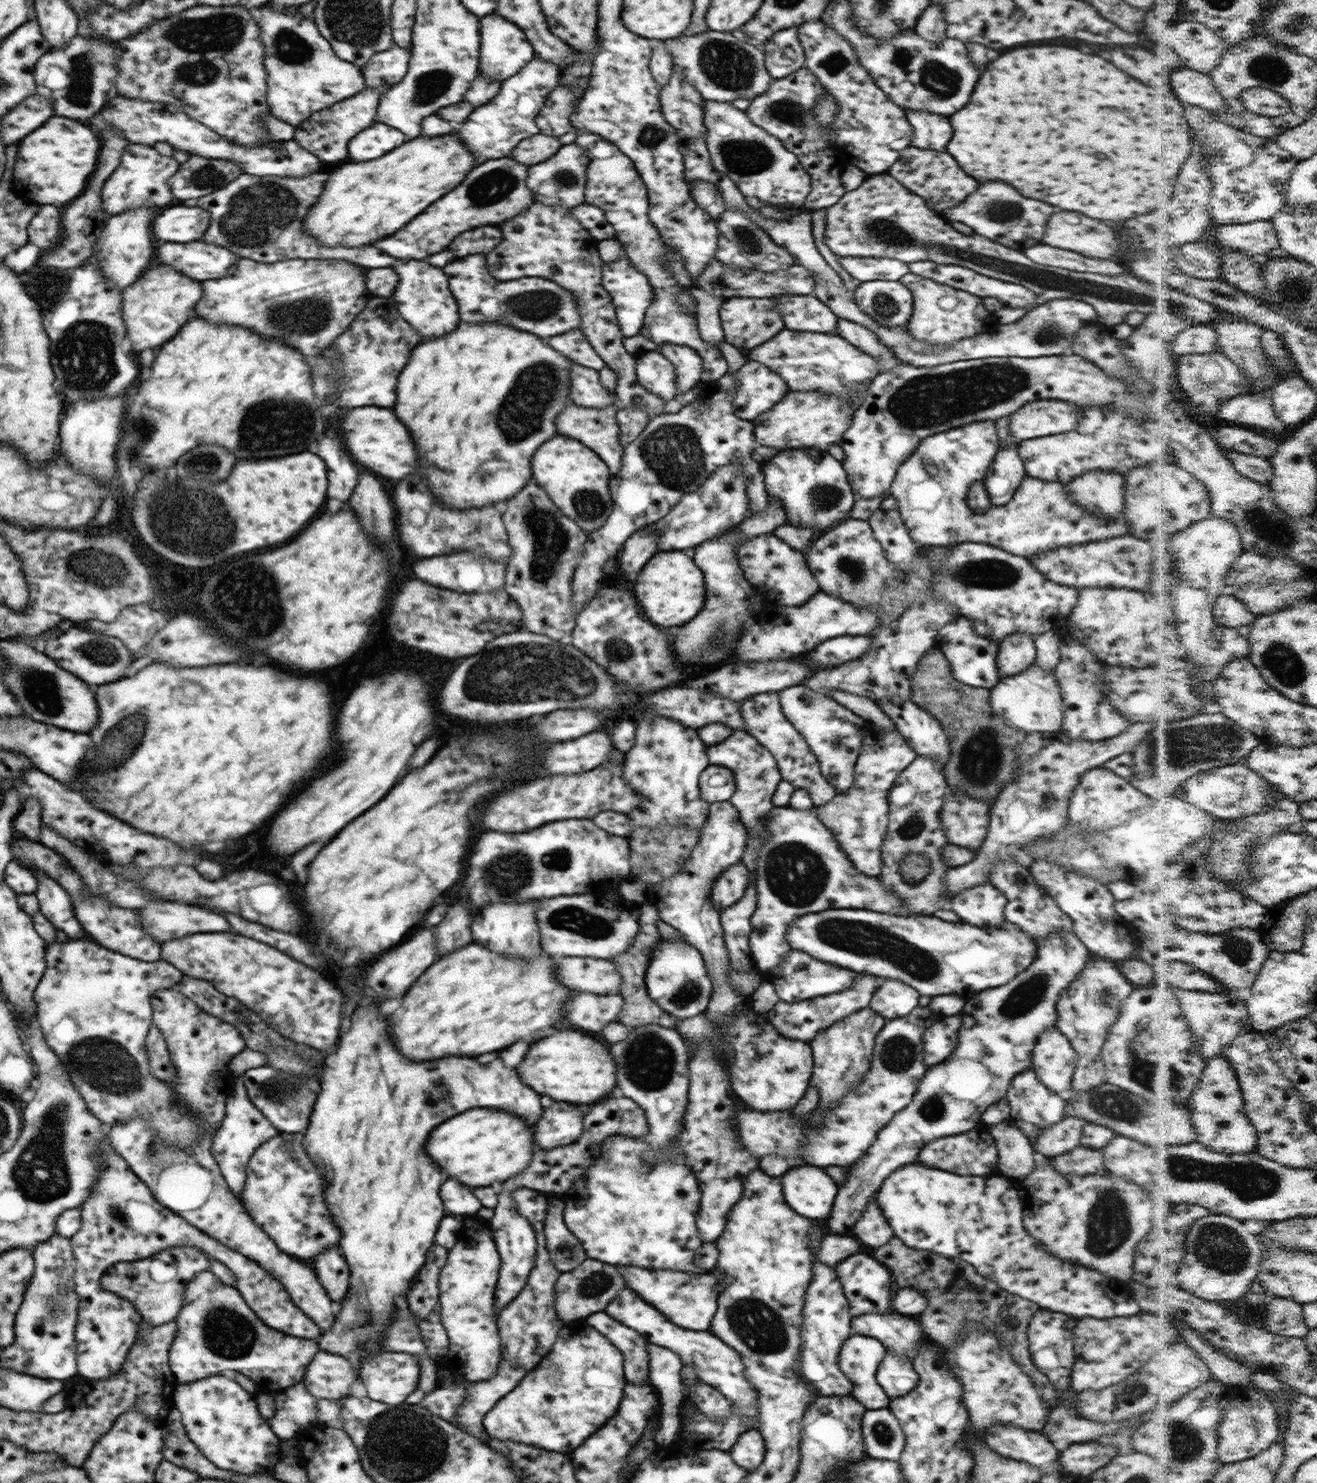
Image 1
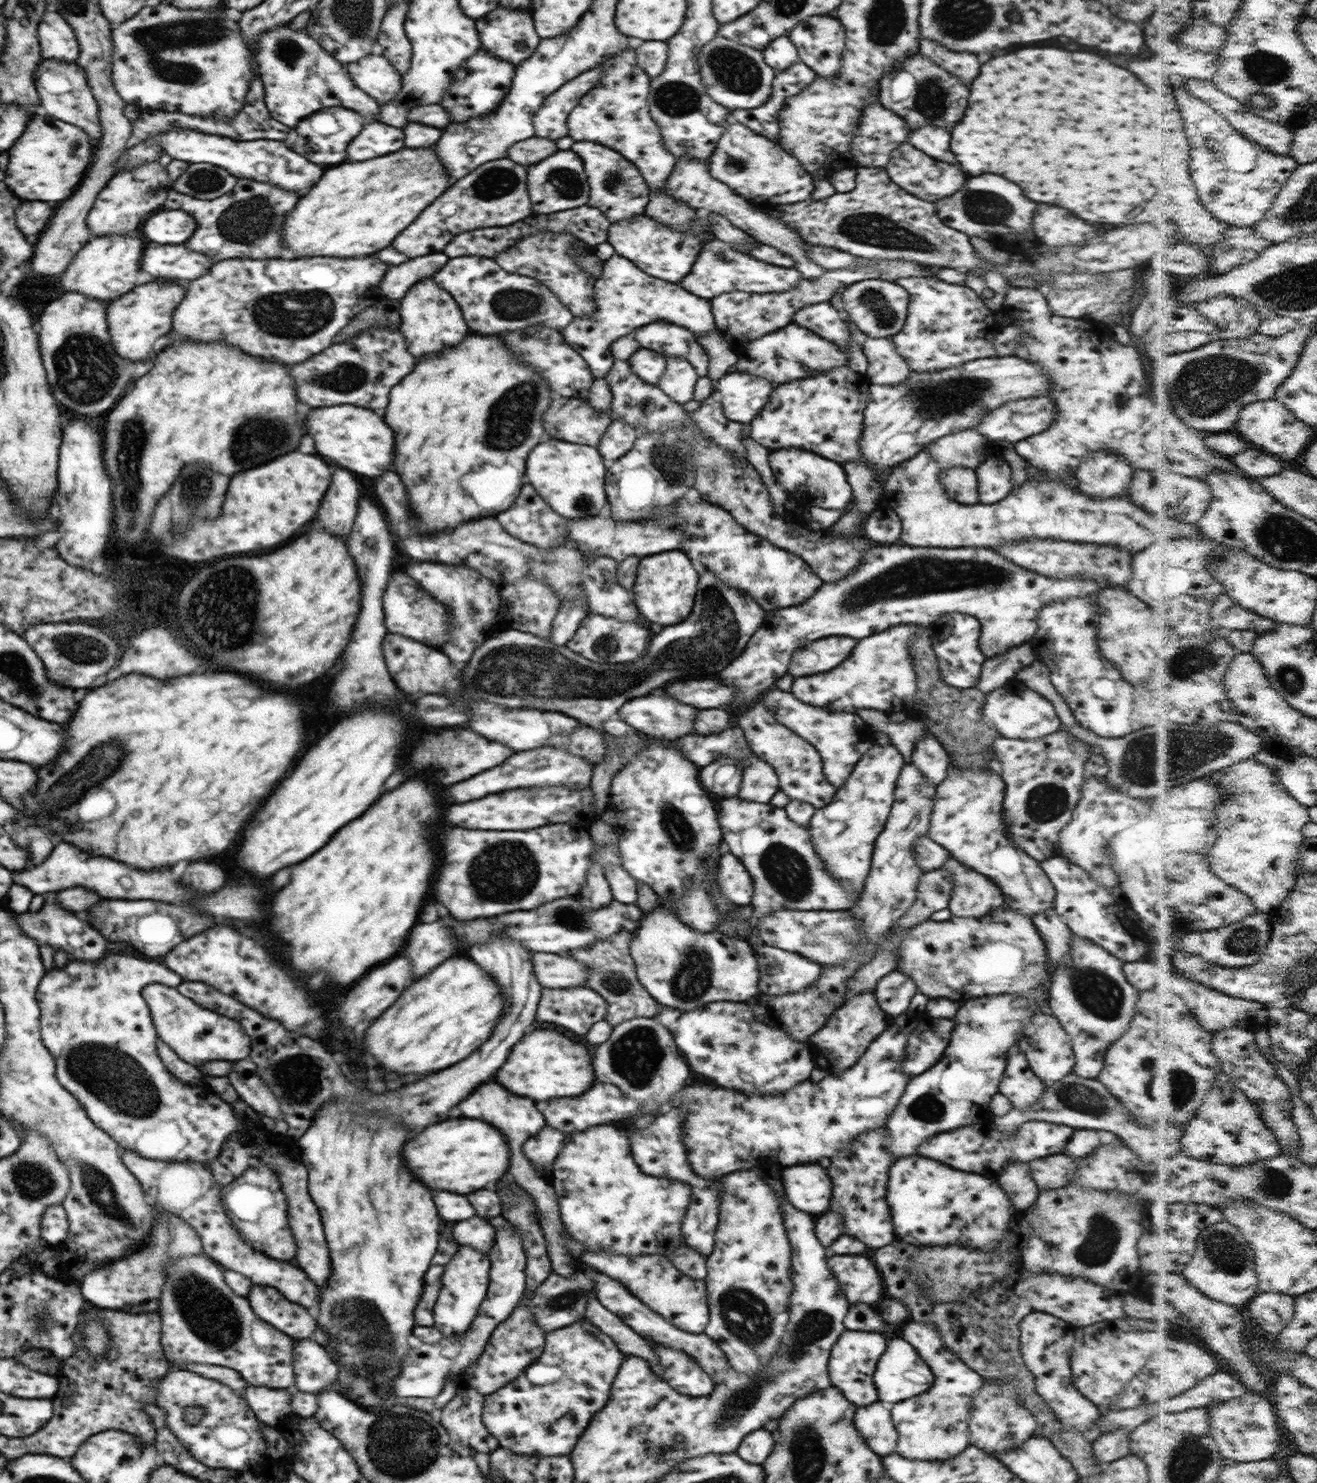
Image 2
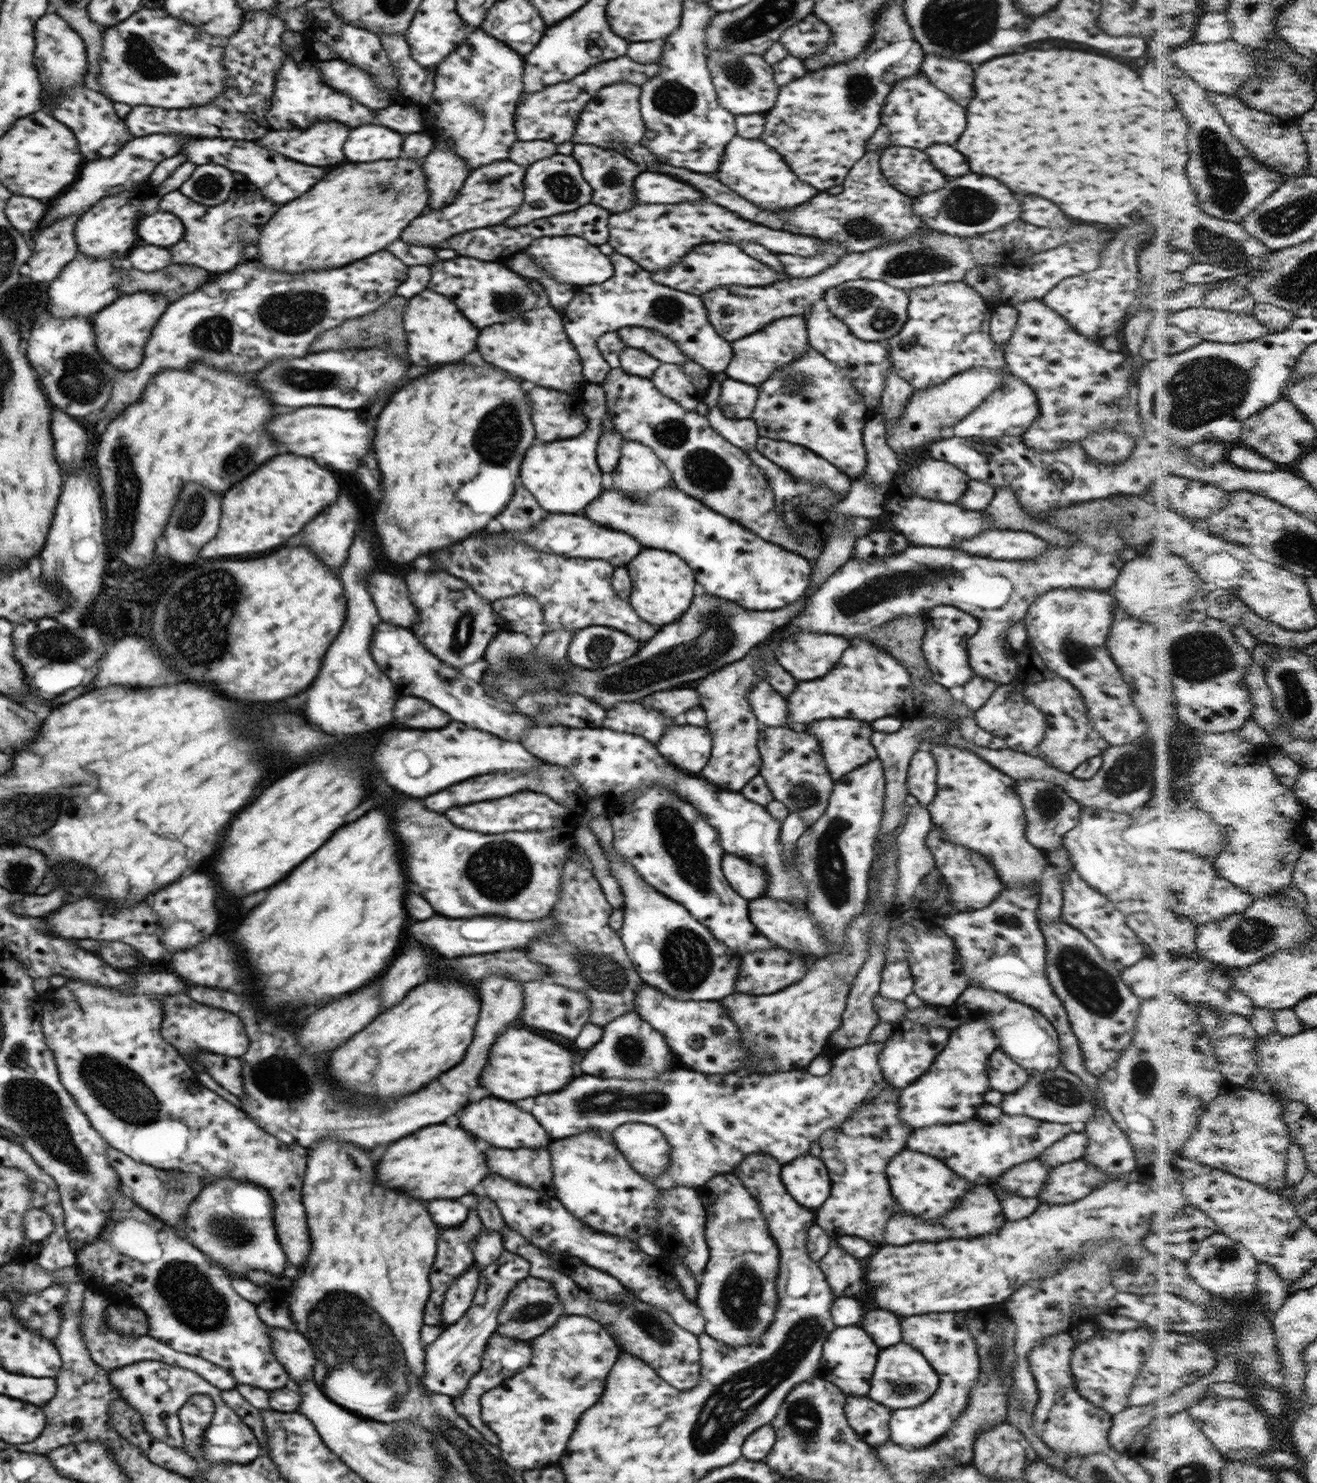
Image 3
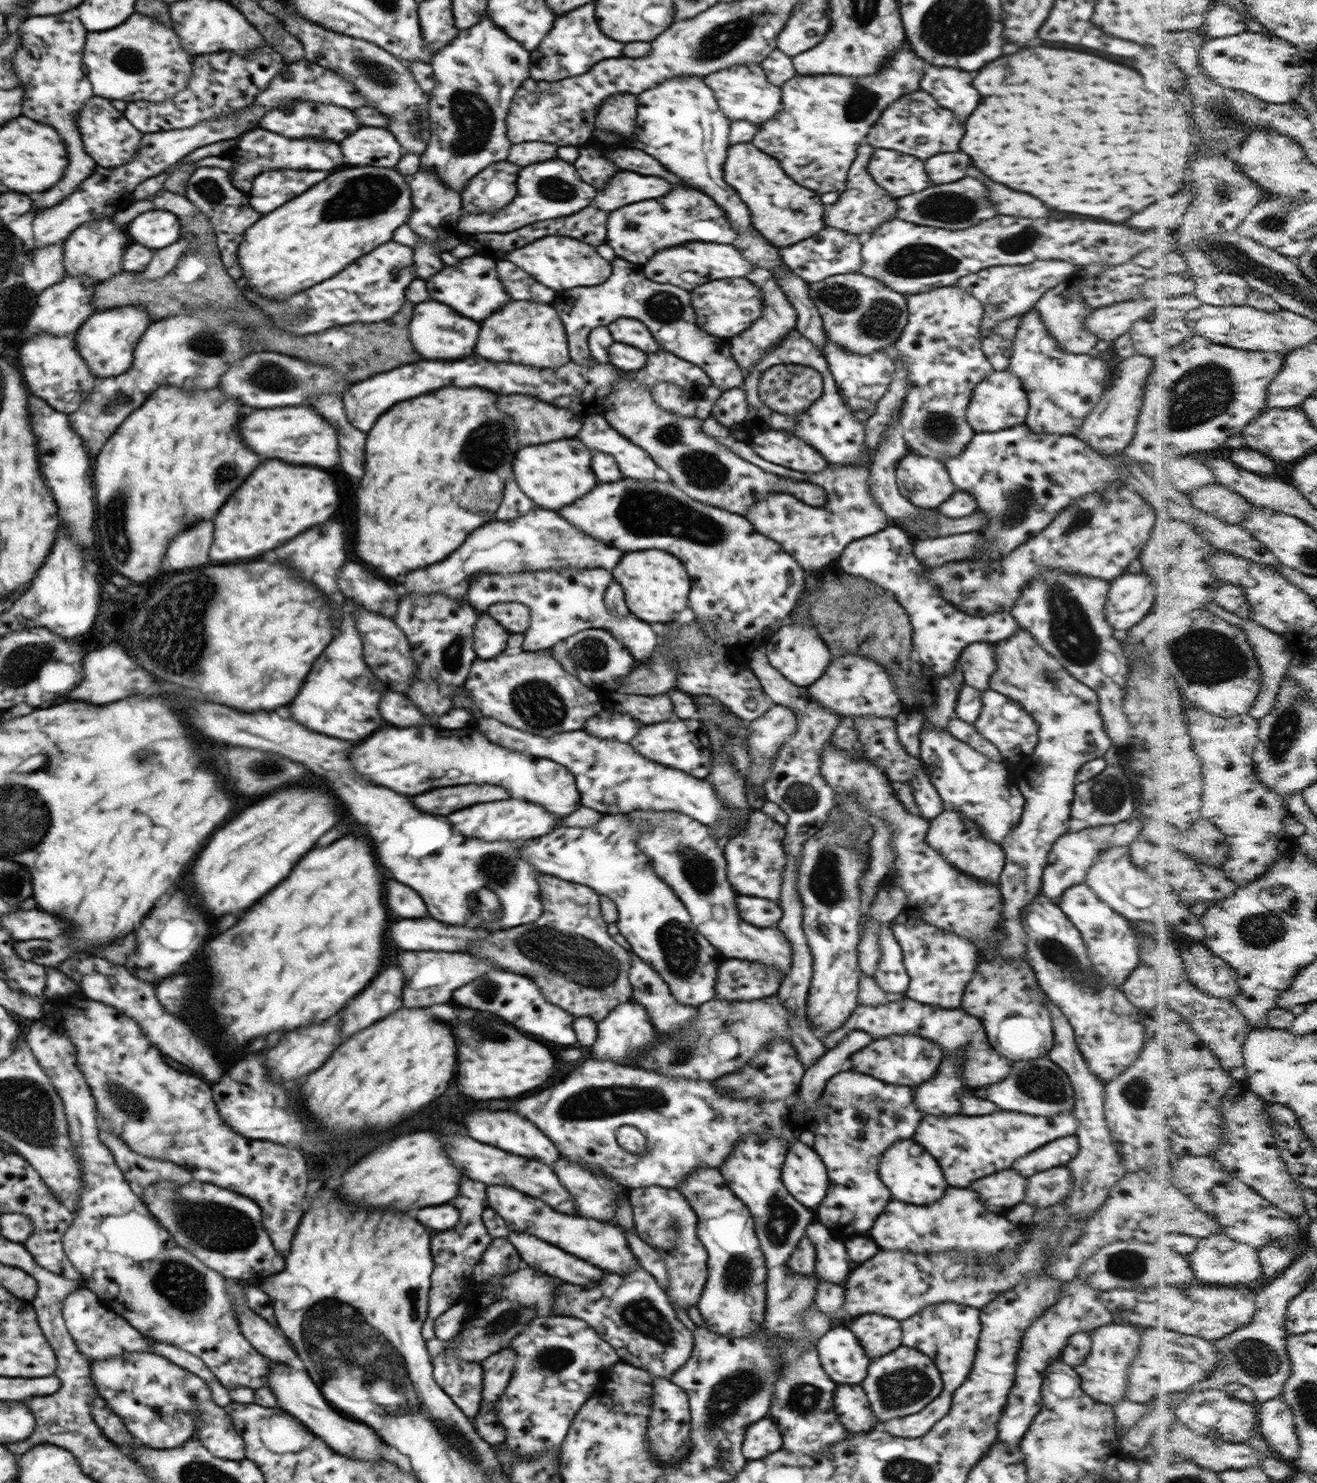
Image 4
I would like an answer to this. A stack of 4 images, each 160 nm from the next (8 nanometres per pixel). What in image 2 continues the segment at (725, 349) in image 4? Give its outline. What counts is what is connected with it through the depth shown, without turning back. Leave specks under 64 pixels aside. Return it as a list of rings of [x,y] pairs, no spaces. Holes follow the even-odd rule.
[[[618,254],[603,263],[602,275],[594,283],[596,310],[593,317],[575,316],[560,330],[564,340],[587,362],[595,379],[605,378],[612,368],[615,360],[610,350],[612,342],[651,322],[665,320],[684,326],[697,340],[716,329],[709,299],[684,290],[679,283],[654,278]]]

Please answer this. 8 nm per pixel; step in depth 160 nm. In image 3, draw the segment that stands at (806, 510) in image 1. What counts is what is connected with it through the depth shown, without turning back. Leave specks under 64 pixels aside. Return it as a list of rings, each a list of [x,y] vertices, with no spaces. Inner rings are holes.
[[[759,436],[755,444],[755,449],[768,458],[768,460],[771,460],[780,468],[789,472],[791,477],[799,481],[829,488],[840,493],[843,498],[851,488],[852,479],[846,473],[836,468],[833,464],[830,464],[827,460],[824,460],[821,456],[814,454],[814,452],[808,450],[806,447],[792,444],[791,442],[777,441],[776,439],[765,439]]]

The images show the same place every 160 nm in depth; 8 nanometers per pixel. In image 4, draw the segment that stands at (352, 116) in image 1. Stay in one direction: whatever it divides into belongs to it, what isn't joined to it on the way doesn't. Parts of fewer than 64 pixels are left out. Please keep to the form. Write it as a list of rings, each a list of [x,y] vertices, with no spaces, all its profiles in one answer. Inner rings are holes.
[[[252,130],[242,136],[242,140],[236,144],[230,152],[226,152],[226,158],[234,162],[234,174],[232,185],[245,194],[250,192],[250,180],[258,174],[246,174],[248,168],[256,168],[256,172],[262,170],[278,170],[278,168],[292,168],[292,170],[332,170],[344,164],[344,156],[340,152],[340,146],[336,142],[320,142],[320,140],[292,140],[284,138],[280,134],[272,134],[268,130]]]

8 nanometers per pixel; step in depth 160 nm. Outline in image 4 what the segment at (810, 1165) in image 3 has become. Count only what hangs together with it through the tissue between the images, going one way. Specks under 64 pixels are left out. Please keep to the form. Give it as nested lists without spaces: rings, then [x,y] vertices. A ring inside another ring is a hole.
[[[794,1142],[790,1146],[782,1168],[782,1182],[786,1190],[800,1204],[812,1208],[826,1196],[829,1178],[820,1156],[806,1144]]]

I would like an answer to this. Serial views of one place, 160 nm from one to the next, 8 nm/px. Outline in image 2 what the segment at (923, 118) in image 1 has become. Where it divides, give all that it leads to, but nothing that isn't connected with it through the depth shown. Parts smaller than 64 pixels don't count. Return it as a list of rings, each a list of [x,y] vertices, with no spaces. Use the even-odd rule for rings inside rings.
[[[924,126],[916,131],[912,131],[907,142],[921,152],[926,152],[928,156],[954,164],[956,158],[950,152],[950,132],[944,128],[936,126]]]

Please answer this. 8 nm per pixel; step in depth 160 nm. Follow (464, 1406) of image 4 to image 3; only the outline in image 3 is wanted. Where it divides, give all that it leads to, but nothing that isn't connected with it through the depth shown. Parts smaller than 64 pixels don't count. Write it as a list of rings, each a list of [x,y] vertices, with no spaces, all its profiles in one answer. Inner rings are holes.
[[[505,1250],[500,1258],[481,1270],[480,1284],[476,1289],[472,1306],[454,1324],[441,1329],[438,1338],[425,1347],[425,1373],[421,1383],[429,1395],[434,1393],[459,1397],[464,1394],[470,1378],[481,1369],[484,1349],[489,1337],[494,1334],[498,1326],[499,1310],[503,1307],[510,1291],[521,1280],[529,1277],[530,1265],[531,1262],[528,1259]]]

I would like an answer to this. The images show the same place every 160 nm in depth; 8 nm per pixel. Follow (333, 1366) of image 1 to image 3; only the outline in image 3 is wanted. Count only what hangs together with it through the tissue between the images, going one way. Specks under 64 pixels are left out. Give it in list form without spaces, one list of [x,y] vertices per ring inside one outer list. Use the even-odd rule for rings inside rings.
[[[268,1327],[267,1334],[276,1361],[284,1366],[291,1381],[308,1381],[308,1376],[312,1376],[312,1366],[316,1364],[316,1356],[306,1342],[307,1338],[296,1330],[287,1331],[276,1327]]]

